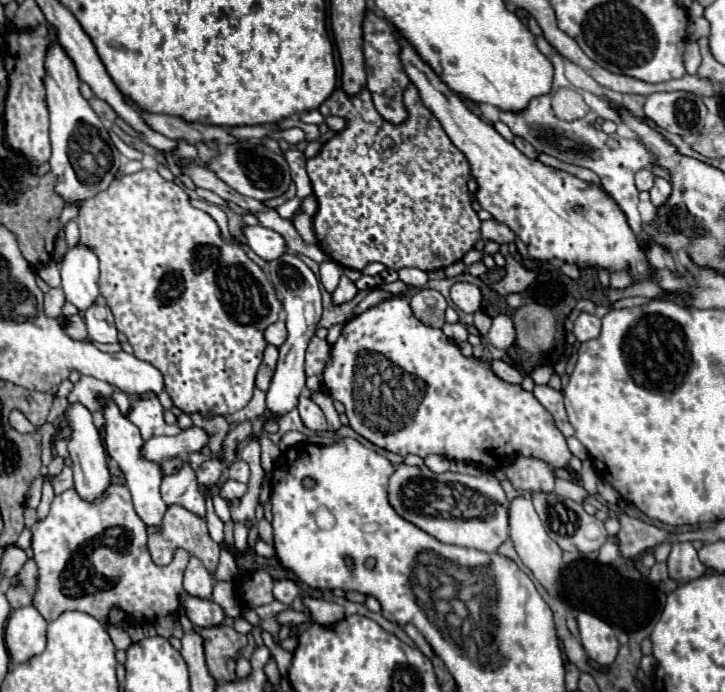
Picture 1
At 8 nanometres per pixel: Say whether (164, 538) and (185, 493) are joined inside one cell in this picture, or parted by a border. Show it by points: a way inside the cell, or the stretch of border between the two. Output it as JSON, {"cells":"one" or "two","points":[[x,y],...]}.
{"cells":"two","points":[[167,507],[181,506],[185,509],[188,509],[191,513],[194,513],[199,517],[205,518]]}

